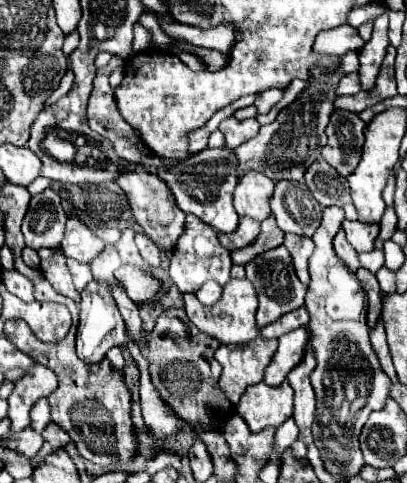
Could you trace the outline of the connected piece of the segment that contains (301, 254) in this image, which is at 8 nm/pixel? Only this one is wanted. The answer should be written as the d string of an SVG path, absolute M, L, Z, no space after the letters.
M286 234L284 238L284 246L288 248L290 256L292 256L292 264L294 264L294 270L300 278L302 284L308 284L310 282L310 272L308 272L308 260L314 252L314 242L312 238L306 238L306 236L298 236L298 234Z

